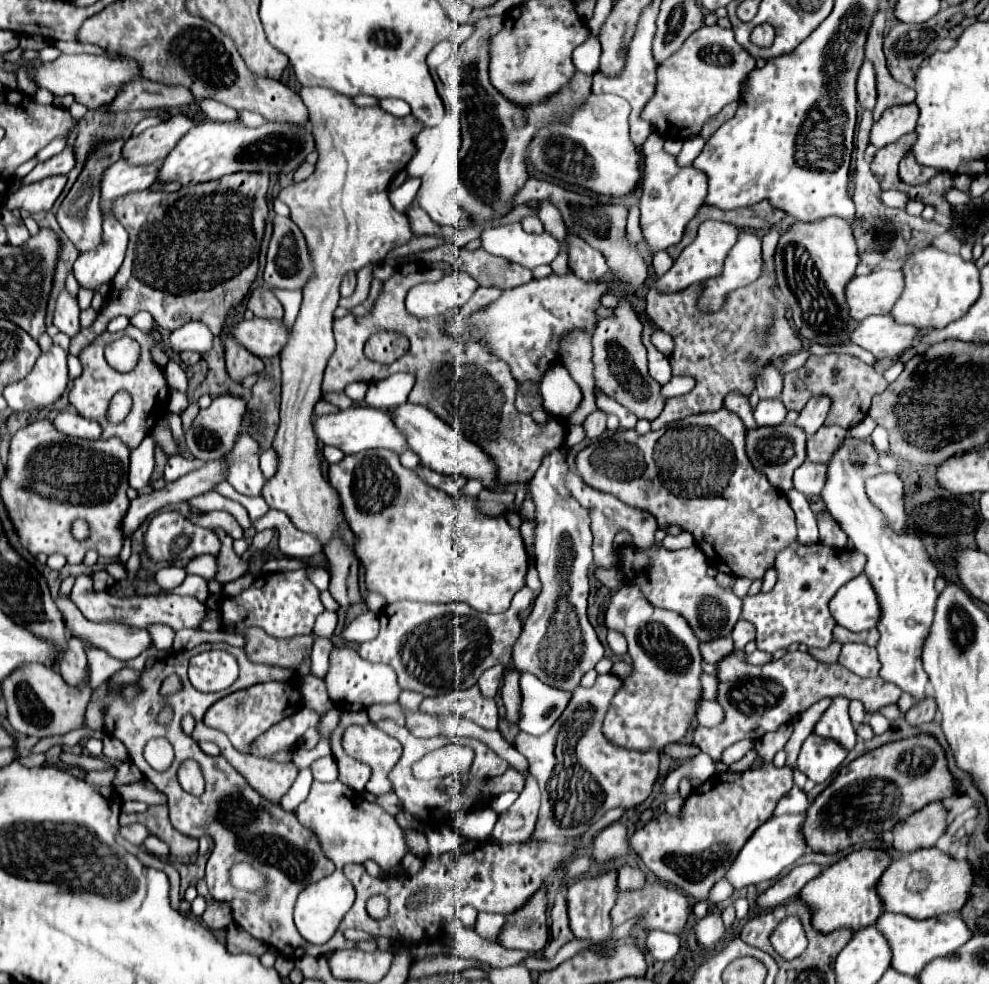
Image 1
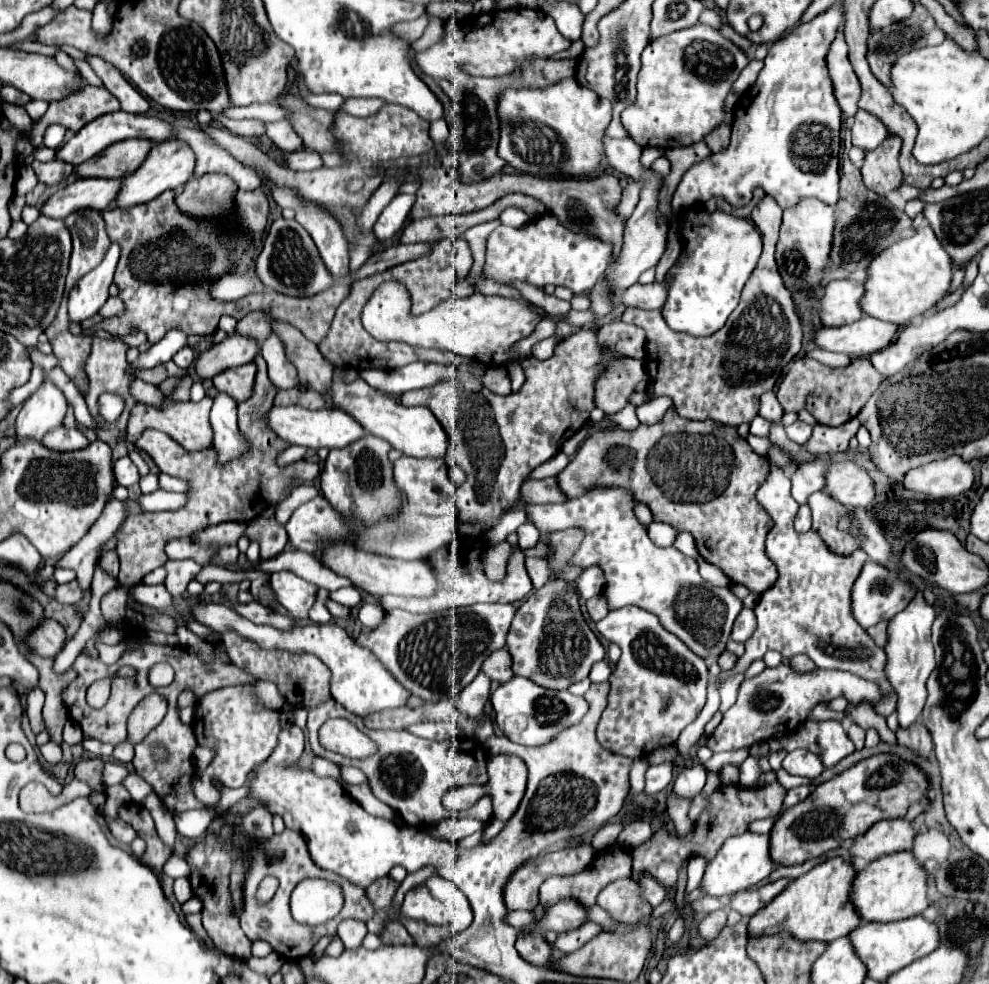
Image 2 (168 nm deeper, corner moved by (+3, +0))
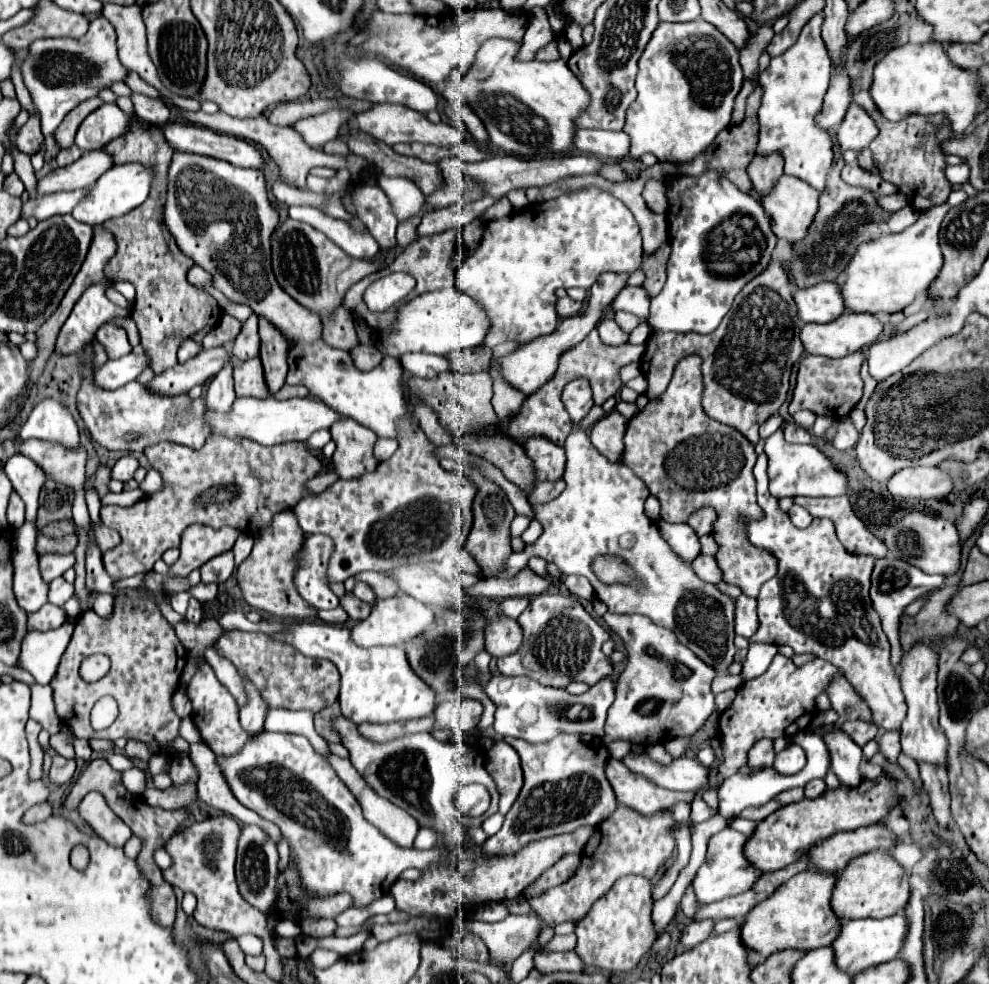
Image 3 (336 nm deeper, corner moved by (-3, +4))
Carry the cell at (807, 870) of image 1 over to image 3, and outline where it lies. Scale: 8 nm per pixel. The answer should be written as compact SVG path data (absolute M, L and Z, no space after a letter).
M746 891L740 893L736 897L726 897L718 903L710 903L710 905L702 905L696 913L694 913L694 921L718 921L718 919L744 919L746 913L756 905L758 895L754 891Z

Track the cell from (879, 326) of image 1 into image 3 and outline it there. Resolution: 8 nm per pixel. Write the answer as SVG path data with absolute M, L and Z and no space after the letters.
M846 311L842 313L836 321L832 323L808 323L802 327L800 331L800 341L804 345L804 351L808 355L824 355L824 357L846 357L858 349L866 349L870 347L882 333L882 323L870 315L870 313L854 313L854 311Z

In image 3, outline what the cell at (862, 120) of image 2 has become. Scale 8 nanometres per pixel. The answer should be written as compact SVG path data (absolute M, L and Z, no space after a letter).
M852 103L846 111L844 121L840 123L840 129L836 129L834 133L834 143L838 147L838 151L862 151L866 149L872 139L878 135L878 129L872 121L872 117L868 117L868 113L864 109L860 109L860 105Z

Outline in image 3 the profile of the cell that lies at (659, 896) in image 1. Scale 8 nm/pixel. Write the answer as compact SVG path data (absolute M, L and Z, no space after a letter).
M554 935L552 939L550 939L550 943L546 943L544 947L540 947L544 953L550 953L550 951L554 951L554 953L558 953L558 951L572 951L576 947L576 937L574 935L566 935L566 937L558 937L558 935Z

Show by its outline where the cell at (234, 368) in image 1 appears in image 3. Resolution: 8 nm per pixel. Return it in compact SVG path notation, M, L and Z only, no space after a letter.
M258 357L248 359L248 361L236 361L234 383L236 383L236 395L238 397L264 399L264 397L270 395L266 381L264 381L262 363L260 363Z

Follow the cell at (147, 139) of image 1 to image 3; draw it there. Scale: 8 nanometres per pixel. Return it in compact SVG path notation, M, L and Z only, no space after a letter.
M88 151L76 163L50 171L44 179L38 181L36 193L58 193L58 191L74 191L92 187L96 179L112 167L112 157L104 151Z

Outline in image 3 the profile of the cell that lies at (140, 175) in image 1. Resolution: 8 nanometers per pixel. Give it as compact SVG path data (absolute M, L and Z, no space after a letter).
M76 189L76 191L60 191L60 193L50 193L50 195L42 195L42 197L34 197L28 199L22 205L22 219L38 219L44 221L52 215L64 215L64 213L72 213L72 209L76 207L76 203L84 197L88 189Z

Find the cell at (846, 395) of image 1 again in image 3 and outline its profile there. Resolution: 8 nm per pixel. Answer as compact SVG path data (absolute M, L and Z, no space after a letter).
M856 351L848 357L840 359L830 359L830 357L814 357L808 355L798 369L798 379L796 379L796 389L792 403L788 407L790 415L794 415L800 409L808 409L816 415L826 415L832 419L844 419L854 405L862 397L862 377L860 377L860 367L864 363L866 355L864 351Z

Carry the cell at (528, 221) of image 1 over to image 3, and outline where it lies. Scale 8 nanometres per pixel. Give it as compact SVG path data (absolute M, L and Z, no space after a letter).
M512 189L506 197L508 197L508 199L510 199L510 203L514 205L514 209L522 209L522 207L526 207L526 205L528 205L528 199L526 199L524 189Z

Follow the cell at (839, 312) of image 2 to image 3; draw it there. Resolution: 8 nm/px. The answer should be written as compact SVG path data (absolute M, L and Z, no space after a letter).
M824 281L806 289L794 289L798 317L804 323L830 323L844 313L844 301L836 283Z

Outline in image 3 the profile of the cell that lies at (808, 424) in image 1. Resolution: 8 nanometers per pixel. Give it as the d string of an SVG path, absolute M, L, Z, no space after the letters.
M786 425L784 427L784 439L788 443L800 445L800 443L810 443L812 441L812 435L810 435L810 431L806 431L806 429L798 427L798 425Z

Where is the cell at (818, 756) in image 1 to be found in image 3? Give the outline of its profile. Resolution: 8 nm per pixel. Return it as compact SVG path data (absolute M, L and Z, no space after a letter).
M790 743L786 749L782 749L780 753L776 753L776 759L772 763L772 767L780 773L780 775L794 775L798 773L802 767L806 765L806 755L804 749L796 743Z

